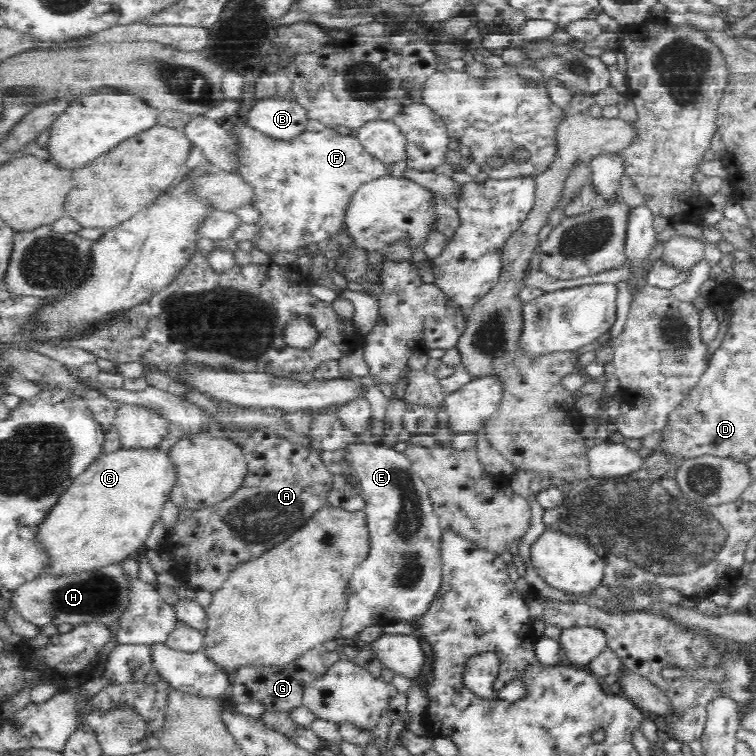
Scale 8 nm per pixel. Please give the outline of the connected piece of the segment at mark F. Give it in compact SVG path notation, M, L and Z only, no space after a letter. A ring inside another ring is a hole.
M242 121L233 129L240 135L240 141L244 143L245 164L240 176L243 176L250 185L256 187L255 208L260 212L258 225L262 227L262 238L256 240L253 245L266 253L292 252L300 247L310 244L333 244L336 236L347 228L348 206L356 192L364 184L392 176L392 163L381 161L366 152L357 137L352 137L347 132L334 128L326 128L323 131L306 131L294 142L278 142L267 136L254 132ZM305 229L311 231L310 235L304 233Z

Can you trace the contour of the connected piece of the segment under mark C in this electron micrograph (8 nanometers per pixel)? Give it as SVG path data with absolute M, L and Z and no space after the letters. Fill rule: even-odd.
M159 447L150 448L134 448L134 449L120 449L117 451L112 451L109 453L104 452L98 460L95 460L78 479L74 480L73 486L65 491L64 497L60 500L58 506L55 510L52 510L51 516L48 516L46 522L44 522L43 527L40 528L39 539L46 545L48 551L51 552L52 560L55 564L52 564L52 571L50 574L65 575L70 573L75 573L78 571L102 568L102 566L108 566L112 563L121 563L122 560L127 557L139 554L139 552L145 548L144 542L148 540L150 532L154 530L154 526L160 522L160 514L164 510L164 506L172 499L172 491L175 490L179 483L178 476L178 466L176 466L175 461L172 460L170 452L166 450L161 450Z

